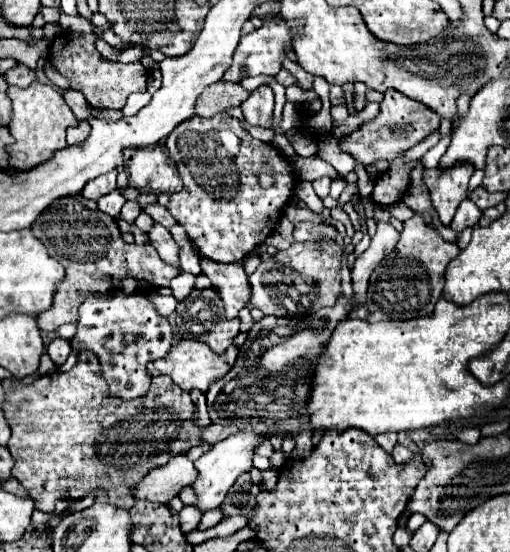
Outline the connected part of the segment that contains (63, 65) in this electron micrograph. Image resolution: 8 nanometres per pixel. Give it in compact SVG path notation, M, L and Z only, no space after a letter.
M64 31L58 35L50 45L50 63L68 79L72 89L78 89L90 107L96 109L122 109L126 99L134 91L146 91L148 83L148 69L142 63L112 63L102 61L100 53L92 53L90 47L90 33L70 33Z

